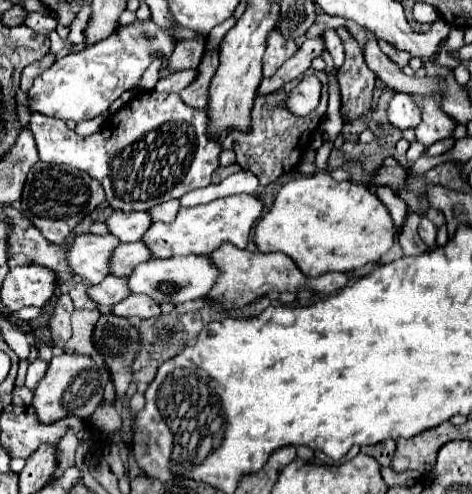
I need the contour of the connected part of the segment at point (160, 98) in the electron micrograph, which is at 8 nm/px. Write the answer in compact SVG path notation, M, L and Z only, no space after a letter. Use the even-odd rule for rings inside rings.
M145 92L135 96L125 108L105 120L101 132L91 136L77 136L73 130L65 126L65 122L55 118L45 118L43 114L31 114L29 130L33 132L39 160L53 162L53 164L69 164L73 168L85 170L93 178L97 178L107 194L107 202L115 210L149 210L161 202L181 198L183 194L209 186L213 170L219 166L219 140L207 138L207 110L193 110L181 102L179 94L175 92Z

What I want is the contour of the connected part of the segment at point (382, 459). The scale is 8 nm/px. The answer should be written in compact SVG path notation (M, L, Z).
M385 440L385 442L379 442L375 446L363 446L361 452L367 454L367 456L373 456L381 466L389 466L389 462L391 462L391 458L395 454L395 442Z

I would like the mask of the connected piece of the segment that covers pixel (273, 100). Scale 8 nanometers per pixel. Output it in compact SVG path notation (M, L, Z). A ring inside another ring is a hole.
M315 72L323 84L323 92L321 92L321 102L319 106L307 114L305 118L293 118L293 114L289 114L287 110L281 110L281 106L277 106L277 102L281 98L285 98L285 94L295 86L295 82L291 84L285 84L281 90L277 90L275 94L269 94L269 96L257 96L255 98L255 106L251 110L251 132L247 134L239 134L239 132L231 132L225 136L225 140L221 142L223 148L229 148L237 154L237 164L255 174L259 178L259 184L261 186L267 186L271 184L273 180L277 180L281 174L287 174L293 170L293 166L299 164L307 144L311 142L315 130L319 128L323 116L325 116L325 110L327 110L327 86L329 86L329 78L325 72ZM297 132L313 132L309 136L297 136Z

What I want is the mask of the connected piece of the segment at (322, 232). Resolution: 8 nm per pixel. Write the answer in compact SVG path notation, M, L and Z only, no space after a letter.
M323 162L313 176L293 178L281 186L273 206L259 218L253 234L253 242L259 252L283 252L287 254L305 276L321 276L325 272L349 272L363 268L369 262L377 262L395 240L395 226L385 210L383 202L367 188L355 182L337 182L325 170Z

